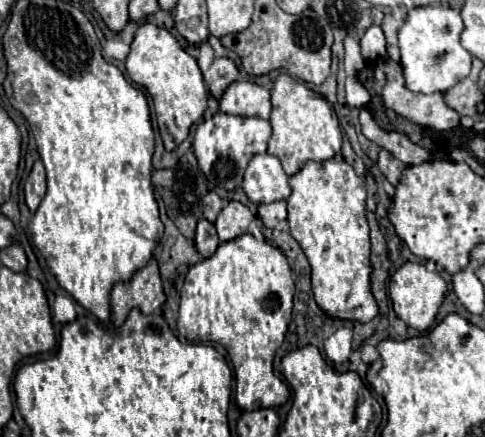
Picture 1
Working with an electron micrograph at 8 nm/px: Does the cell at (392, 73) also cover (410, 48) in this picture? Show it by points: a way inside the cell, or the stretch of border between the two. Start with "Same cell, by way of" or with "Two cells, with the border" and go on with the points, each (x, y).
Two cells, with the border (400, 64), (404, 75), (405, 85), (408, 87), (408, 90), (427, 95), (435, 93), (444, 93)

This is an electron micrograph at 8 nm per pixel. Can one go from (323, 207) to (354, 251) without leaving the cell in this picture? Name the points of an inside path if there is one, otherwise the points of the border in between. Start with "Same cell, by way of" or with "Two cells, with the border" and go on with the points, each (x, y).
Same cell, by way of (352, 245)

